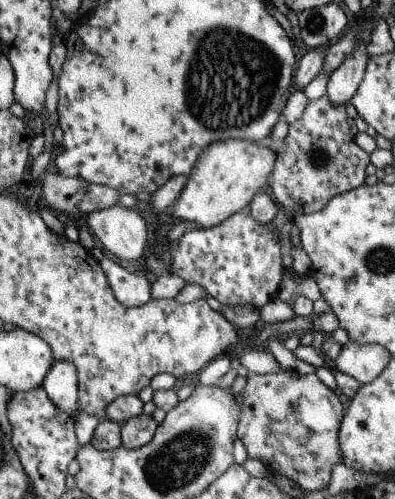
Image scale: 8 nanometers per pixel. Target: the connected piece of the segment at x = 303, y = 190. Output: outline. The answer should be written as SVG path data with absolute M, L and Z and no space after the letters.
M327 94L319 99L309 100L303 115L290 124L287 137L276 152L277 161L275 161L275 169L271 173L271 185L268 188L268 192L276 203L283 205L287 209L292 209L296 215L318 212L335 195L351 191L351 189L364 184L367 167L371 164L370 157L354 140L355 136L351 134L345 108L346 105L343 105L343 107L333 105L329 101Z

